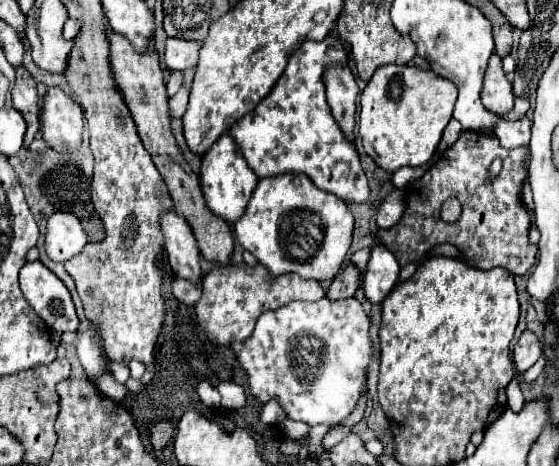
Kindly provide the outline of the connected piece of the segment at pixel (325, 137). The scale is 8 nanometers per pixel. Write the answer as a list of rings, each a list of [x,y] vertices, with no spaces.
[[[326,36],[322,42],[304,42],[290,58],[286,72],[280,76],[272,92],[242,120],[238,120],[230,136],[240,146],[248,166],[258,178],[284,172],[304,172],[318,188],[340,196],[344,202],[364,204],[370,188],[360,164],[358,150],[336,126],[326,102],[326,86],[322,80],[330,64],[346,64],[348,54],[342,42]]]

